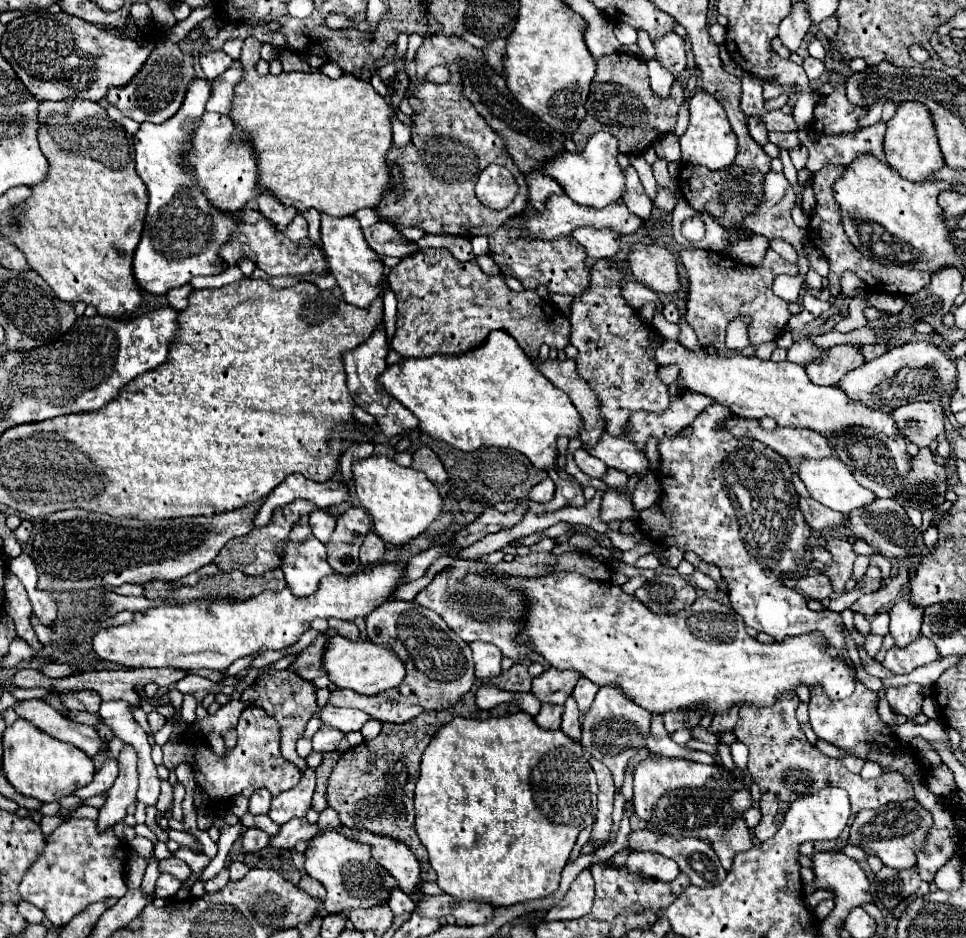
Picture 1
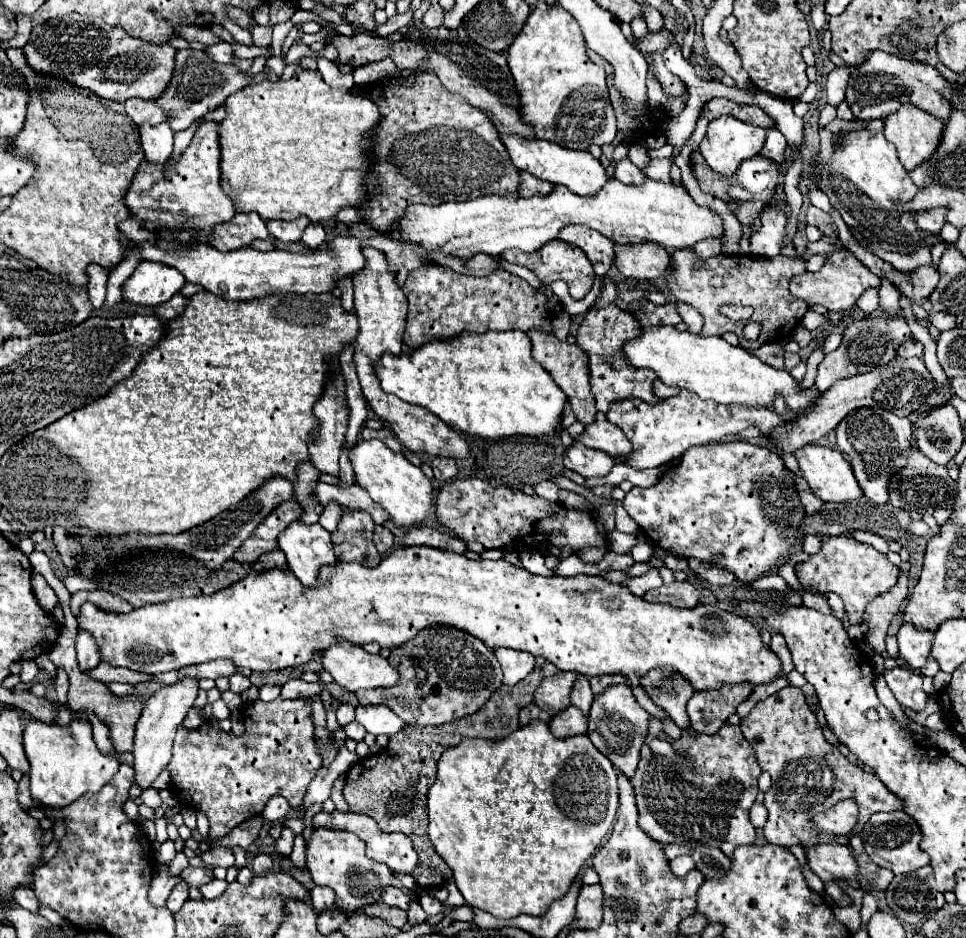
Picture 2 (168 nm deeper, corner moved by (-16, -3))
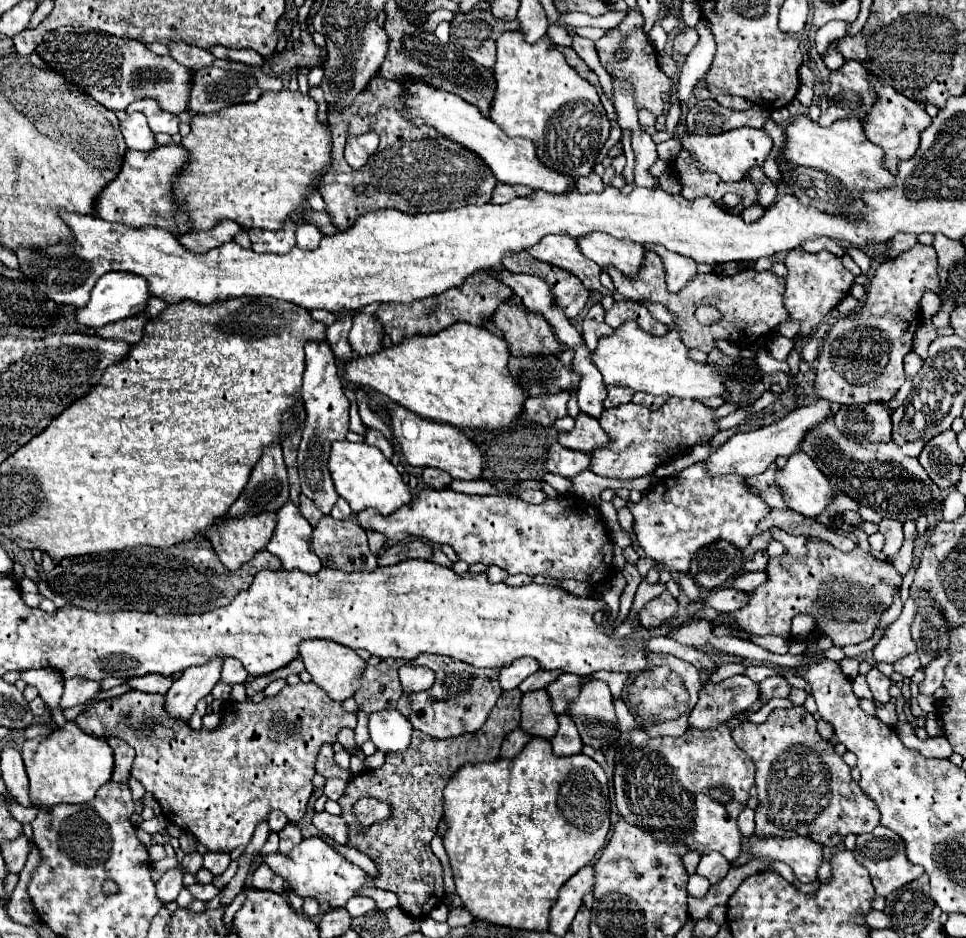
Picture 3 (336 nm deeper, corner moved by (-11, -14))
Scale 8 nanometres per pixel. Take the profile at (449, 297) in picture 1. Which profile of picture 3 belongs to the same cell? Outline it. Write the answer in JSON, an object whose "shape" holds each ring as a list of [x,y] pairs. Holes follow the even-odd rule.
{"shape":[[[479,270],[479,272],[471,274],[471,278],[467,278],[467,282],[463,282],[463,286],[457,286],[455,290],[447,290],[436,296],[415,300],[411,304],[395,304],[395,302],[381,304],[375,312],[375,316],[379,318],[385,332],[391,336],[391,340],[399,342],[405,336],[435,334],[455,322],[469,322],[475,326],[483,326],[483,322],[493,316],[495,308],[511,296],[513,296],[513,290],[507,284],[499,282],[489,272]]]}

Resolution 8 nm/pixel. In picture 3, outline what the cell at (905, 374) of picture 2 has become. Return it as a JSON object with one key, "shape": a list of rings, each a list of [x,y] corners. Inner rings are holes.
{"shape":[[[819,400],[815,404],[795,408],[785,418],[775,420],[771,426],[763,426],[753,432],[733,434],[727,442],[723,442],[721,446],[717,446],[709,452],[707,460],[703,460],[703,466],[705,466],[707,474],[711,474],[711,476],[723,476],[723,474],[755,476],[755,474],[761,474],[763,470],[767,470],[769,464],[773,464],[777,460],[777,456],[791,456],[793,452],[797,452],[807,430],[811,426],[823,422],[825,418],[833,416],[833,412],[835,412],[835,408],[827,400]]]}

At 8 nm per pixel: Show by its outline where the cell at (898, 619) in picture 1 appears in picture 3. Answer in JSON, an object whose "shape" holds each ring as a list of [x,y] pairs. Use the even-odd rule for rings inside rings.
{"shape":[[[907,654],[905,658],[897,660],[897,662],[893,664],[893,668],[895,668],[897,674],[901,674],[901,676],[905,676],[905,678],[911,678],[911,676],[921,668],[919,656],[917,656],[917,654]]]}

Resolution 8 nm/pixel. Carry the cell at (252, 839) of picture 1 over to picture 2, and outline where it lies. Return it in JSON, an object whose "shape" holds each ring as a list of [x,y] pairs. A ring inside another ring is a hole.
{"shape":[[[284,827],[280,839],[274,841],[274,847],[276,847],[276,851],[278,851],[280,855],[290,855],[290,851],[292,851],[292,843],[294,843],[294,831],[290,831],[290,829]]]}

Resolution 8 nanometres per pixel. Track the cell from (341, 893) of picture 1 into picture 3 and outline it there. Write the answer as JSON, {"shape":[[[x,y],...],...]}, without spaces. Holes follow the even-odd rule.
{"shape":[[[315,836],[303,838],[301,844],[295,846],[295,850],[291,850],[291,854],[281,854],[281,852],[267,854],[263,856],[263,862],[275,874],[279,874],[289,886],[289,890],[293,890],[297,896],[301,898],[311,896],[317,902],[329,902],[331,908],[343,908],[347,900],[351,896],[357,896],[357,890],[363,888],[367,882],[367,874],[359,866],[345,860],[329,844],[325,844],[321,838]]]}

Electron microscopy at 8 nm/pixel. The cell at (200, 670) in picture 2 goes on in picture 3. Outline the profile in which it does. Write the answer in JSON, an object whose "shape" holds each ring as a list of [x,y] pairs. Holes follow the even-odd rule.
{"shape":[[[225,658],[223,662],[223,674],[221,674],[221,680],[227,682],[227,684],[241,684],[249,678],[247,670],[243,670],[243,664],[237,660],[237,658]]]}

